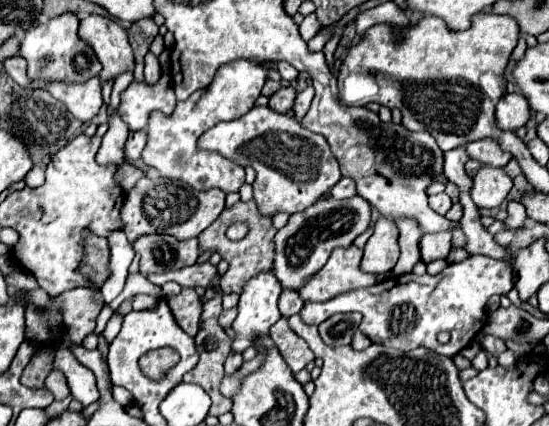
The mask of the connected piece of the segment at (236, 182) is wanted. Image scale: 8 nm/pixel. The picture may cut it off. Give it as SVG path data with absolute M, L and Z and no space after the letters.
M238 59L226 63L218 69L214 81L196 93L192 93L184 103L178 103L170 115L162 111L152 111L148 119L148 143L142 151L142 161L148 167L154 167L166 179L180 179L198 191L210 191L214 187L222 189L226 195L240 189L244 183L244 169L218 153L204 153L198 151L196 141L198 137L208 131L218 121L232 121L234 117L242 117L246 109L254 107L262 85L266 83L268 75L276 69L274 61L248 61Z

